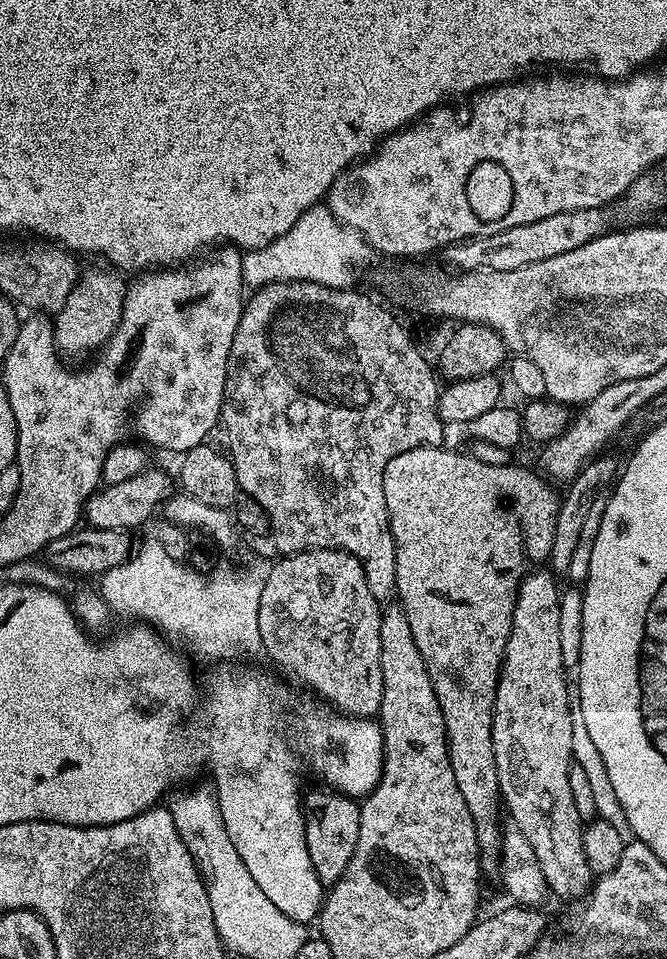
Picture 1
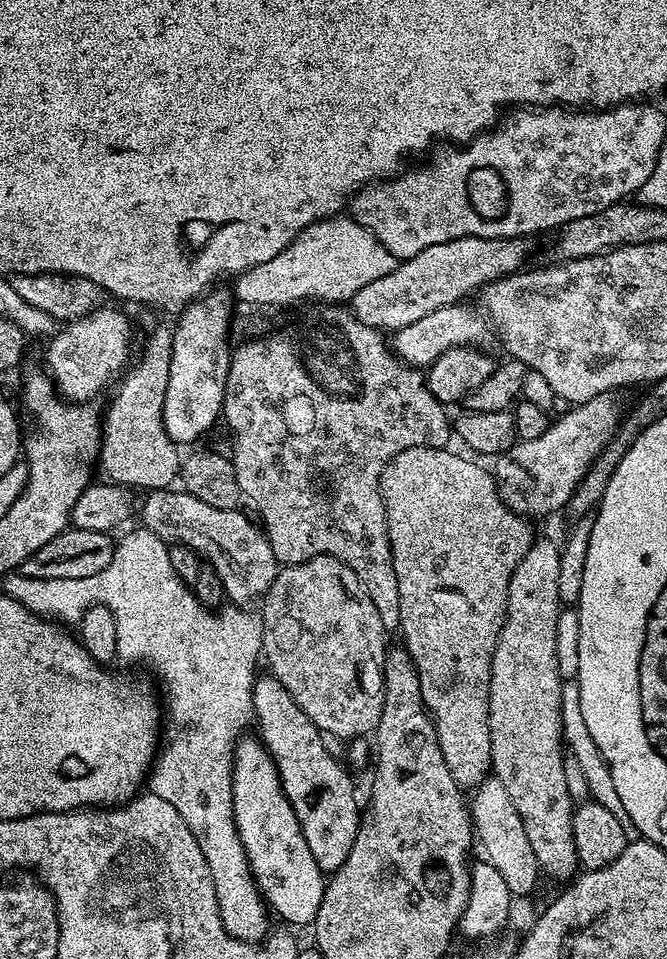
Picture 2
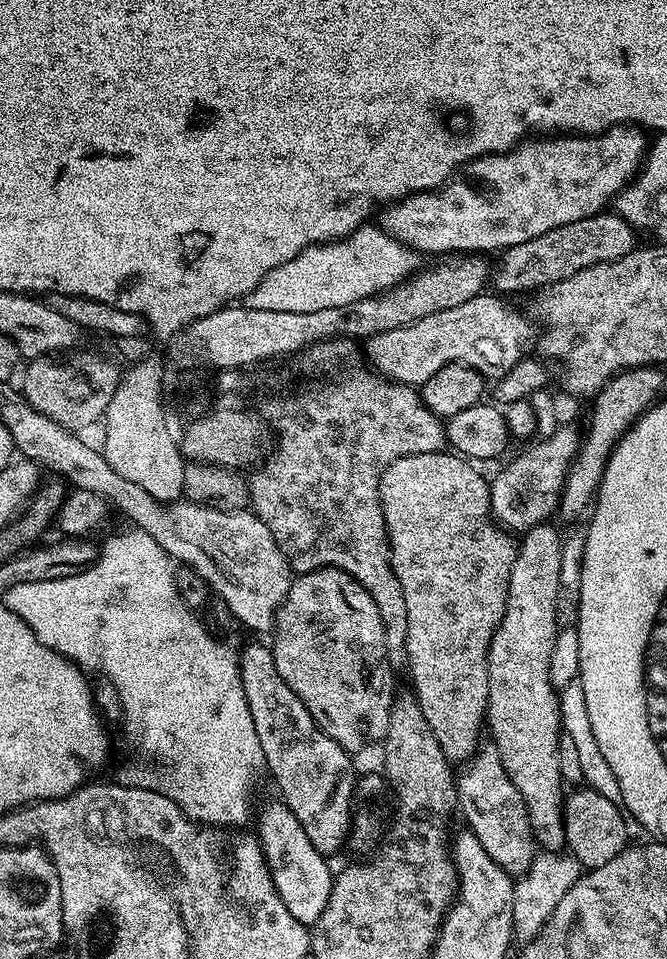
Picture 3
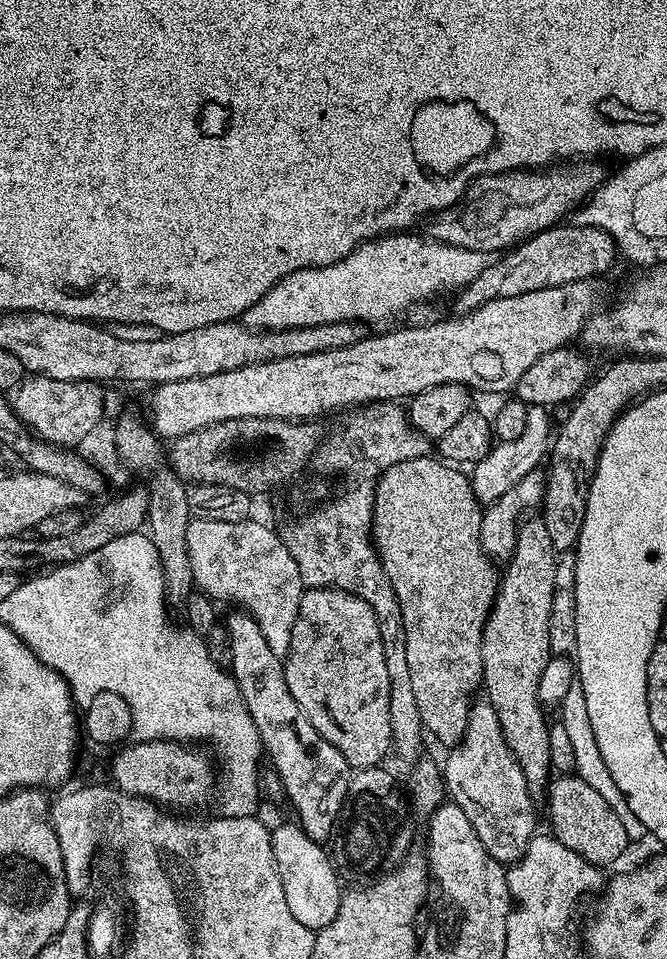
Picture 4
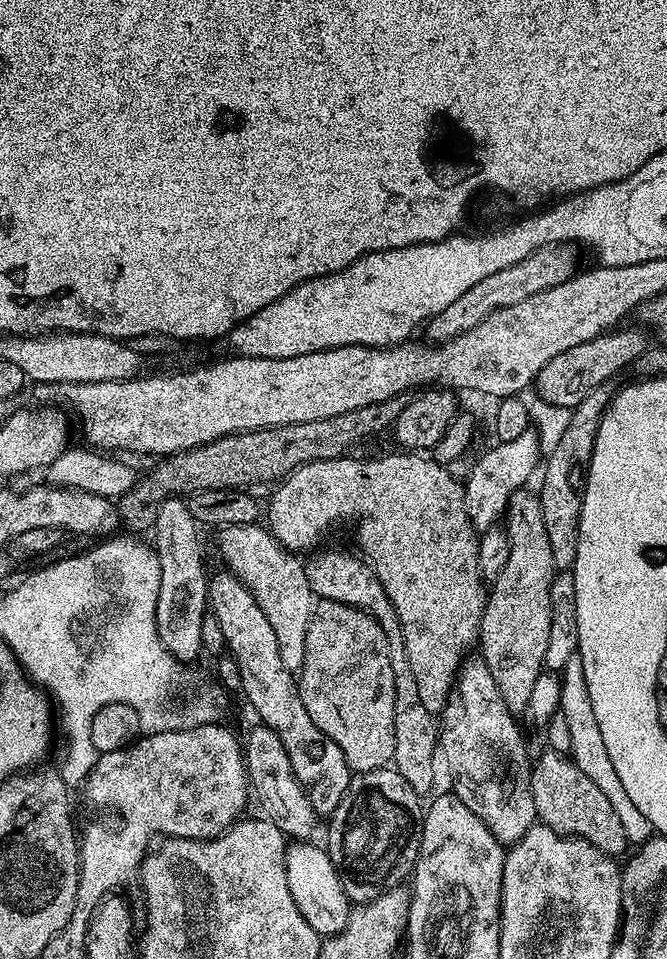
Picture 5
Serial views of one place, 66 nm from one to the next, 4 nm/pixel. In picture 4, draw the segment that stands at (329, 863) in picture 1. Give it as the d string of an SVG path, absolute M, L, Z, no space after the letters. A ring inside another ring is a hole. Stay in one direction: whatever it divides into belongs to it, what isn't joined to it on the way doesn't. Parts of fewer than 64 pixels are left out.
M232 610L226 620L226 627L229 632L229 640L233 646L233 664L231 673L236 679L238 690L246 702L246 710L250 710L250 718L254 718L254 726L258 726L260 741L264 743L264 752L272 759L271 767L281 780L283 795L292 802L292 808L296 811L295 819L301 828L312 840L324 842L324 839L331 837L337 831L338 821L341 812L348 800L348 782L350 769L346 758L314 726L310 726L310 718L302 714L302 706L294 702L294 694L290 694L290 686L286 684L284 673L284 661L270 646L266 644L266 637L262 630L258 630L258 622L243 610Z

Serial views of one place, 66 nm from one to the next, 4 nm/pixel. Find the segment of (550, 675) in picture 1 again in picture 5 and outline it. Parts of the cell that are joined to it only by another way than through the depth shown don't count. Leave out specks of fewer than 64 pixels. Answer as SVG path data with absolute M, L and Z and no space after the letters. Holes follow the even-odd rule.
M521 490L513 493L506 511L506 533L511 548L506 564L496 580L491 581L488 601L484 604L484 613L480 623L478 652L483 657L494 681L498 682L498 690L506 702L508 709L514 714L525 711L531 691L537 682L546 658L546 642L550 638L550 622L552 607L550 606L550 586L552 578L558 571L554 562L554 554L550 550L550 538L546 538L546 522L542 522L542 506L540 497L535 491Z

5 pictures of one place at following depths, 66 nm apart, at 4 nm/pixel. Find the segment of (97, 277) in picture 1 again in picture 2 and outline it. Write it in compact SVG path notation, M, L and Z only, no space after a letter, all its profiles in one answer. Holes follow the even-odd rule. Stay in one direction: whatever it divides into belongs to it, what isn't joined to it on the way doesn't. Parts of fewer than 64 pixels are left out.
M103 304L94 312L65 323L47 341L46 364L57 391L72 402L90 402L127 367L130 326L127 316Z

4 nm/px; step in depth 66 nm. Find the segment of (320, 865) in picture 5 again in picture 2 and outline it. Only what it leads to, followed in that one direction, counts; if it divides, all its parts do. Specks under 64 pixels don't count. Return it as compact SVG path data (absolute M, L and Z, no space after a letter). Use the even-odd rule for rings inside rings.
M244 738L236 745L236 754L232 757L232 805L236 829L246 850L248 864L252 867L252 877L260 887L260 895L264 897L269 909L275 915L277 912L288 924L311 925L318 914L318 906L322 906L326 876L321 872L318 862L314 862L314 854L310 854L306 838L302 838L298 818L284 796L276 763L259 739Z

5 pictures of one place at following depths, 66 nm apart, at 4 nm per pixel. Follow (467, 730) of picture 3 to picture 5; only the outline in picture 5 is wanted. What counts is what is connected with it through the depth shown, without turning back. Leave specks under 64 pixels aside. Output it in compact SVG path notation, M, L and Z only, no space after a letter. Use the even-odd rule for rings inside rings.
M404 450L399 453L401 456L380 456L374 460L360 460L352 458L353 456L343 456L338 459L312 460L301 467L298 467L273 489L273 496L266 504L266 526L272 536L290 552L303 552L310 549L320 538L320 533L326 531L334 524L344 521L354 524L356 530L356 540L361 548L359 551L363 557L368 560L390 602L394 602L396 613L400 619L400 629L404 635L404 649L406 658L410 662L410 670L414 670L414 682L418 682L418 694L422 702L426 702L426 710L434 714L443 713L450 697L454 692L456 674L460 665L464 663L466 657L477 647L480 638L480 623L484 613L484 604L488 601L488 592L486 591L486 581L480 576L479 572L479 546L478 533L472 527L471 520L467 516L466 506L464 505L464 484L448 473L449 469L424 454L413 454L411 451Z

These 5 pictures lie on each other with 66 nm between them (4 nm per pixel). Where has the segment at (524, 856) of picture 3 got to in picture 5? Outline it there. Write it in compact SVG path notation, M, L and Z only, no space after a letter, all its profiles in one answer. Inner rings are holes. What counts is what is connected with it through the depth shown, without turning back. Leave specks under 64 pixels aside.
M467 657L456 674L454 695L442 713L442 731L438 736L438 744L443 759L444 756L448 759L448 772L452 775L451 791L462 798L462 802L466 802L466 806L470 806L478 818L482 818L490 834L494 834L496 841L505 846L518 843L537 823L532 793L533 761L530 756L528 760L528 748L524 745L524 736L516 720L517 717L506 706L498 690L498 682L494 681L483 657Z

